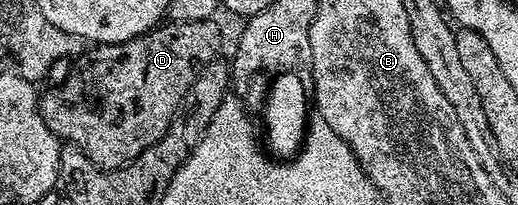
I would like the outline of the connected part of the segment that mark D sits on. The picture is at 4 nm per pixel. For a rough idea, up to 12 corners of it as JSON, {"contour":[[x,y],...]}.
{"contour":[[216,21],[77,55],[43,124],[103,170],[165,135]]}

